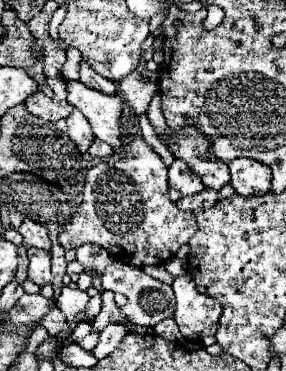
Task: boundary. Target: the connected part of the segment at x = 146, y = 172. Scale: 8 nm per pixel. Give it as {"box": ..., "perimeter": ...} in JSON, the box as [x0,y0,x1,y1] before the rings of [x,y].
{"box":[58,119,196,267],"perimeter":[[[130,119],[130,149],[120,159],[108,159],[88,171],[84,199],[78,213],[64,225],[58,241],[65,250],[78,249],[84,243],[98,243],[110,255],[120,255],[132,267],[162,265],[188,243],[196,233],[196,217],[182,211],[168,197],[168,169],[164,161],[142,139],[138,119]]]}

